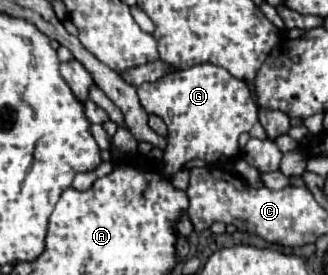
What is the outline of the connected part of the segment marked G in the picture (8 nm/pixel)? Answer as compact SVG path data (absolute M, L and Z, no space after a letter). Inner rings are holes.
M197 64L169 74L157 84L143 84L137 88L137 96L141 106L149 114L161 116L169 128L169 144L161 162L161 172L169 176L193 158L217 162L239 156L239 134L249 132L257 122L257 106L251 100L247 84L215 64Z

